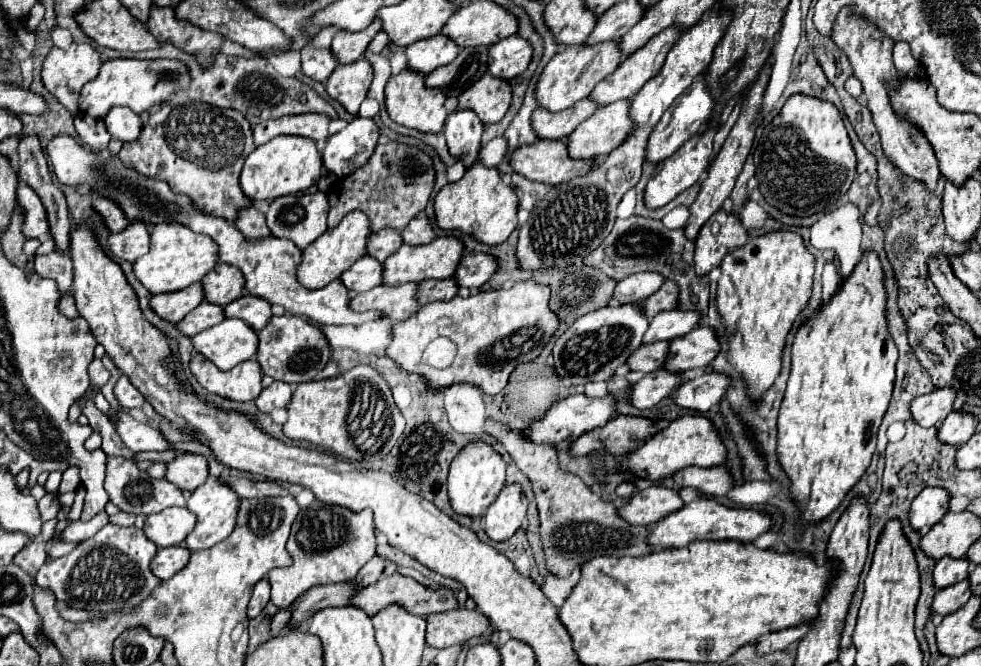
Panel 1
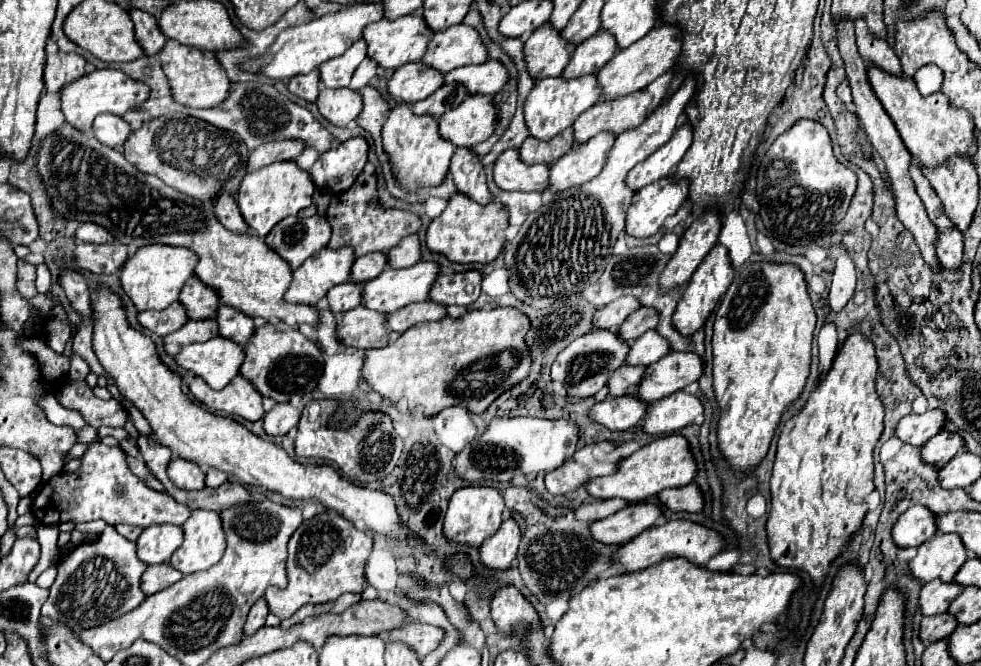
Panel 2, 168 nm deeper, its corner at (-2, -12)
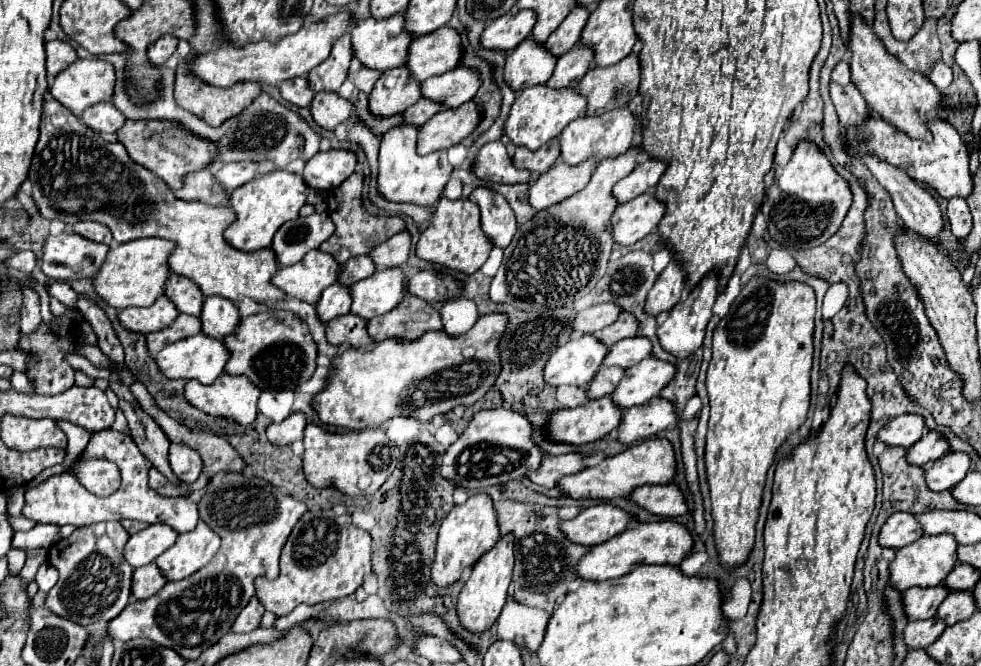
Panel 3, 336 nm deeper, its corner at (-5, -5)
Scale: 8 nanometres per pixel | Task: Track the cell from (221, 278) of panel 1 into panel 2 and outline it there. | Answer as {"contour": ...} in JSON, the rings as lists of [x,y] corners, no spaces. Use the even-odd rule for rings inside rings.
{"contour":[[[193,276],[185,282],[185,288],[181,290],[179,302],[185,304],[191,320],[215,318],[215,312],[221,306],[219,292],[215,288],[203,284],[201,280],[197,280],[197,276]]]}

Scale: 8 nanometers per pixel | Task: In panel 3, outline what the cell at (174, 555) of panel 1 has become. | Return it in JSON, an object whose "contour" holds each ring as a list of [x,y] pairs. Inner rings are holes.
{"contour":[[[154,563],[144,565],[132,573],[132,599],[148,599],[154,593],[158,593],[164,585],[164,577],[160,577],[160,569],[156,569]]]}

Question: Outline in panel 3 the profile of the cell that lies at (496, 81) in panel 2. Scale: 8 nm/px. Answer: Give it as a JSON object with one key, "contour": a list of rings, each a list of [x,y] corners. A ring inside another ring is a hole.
{"contour":[[[456,67],[444,75],[430,77],[420,83],[422,97],[440,103],[446,109],[456,109],[462,103],[470,101],[476,95],[478,87],[478,73],[466,67]]]}

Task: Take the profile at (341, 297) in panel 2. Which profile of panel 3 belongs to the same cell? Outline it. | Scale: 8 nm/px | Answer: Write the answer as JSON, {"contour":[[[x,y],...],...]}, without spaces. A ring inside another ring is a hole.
{"contour":[[[334,283],[322,291],[320,301],[316,303],[316,315],[320,321],[328,323],[334,317],[350,313],[350,303],[352,299],[348,297],[348,289],[344,285]]]}

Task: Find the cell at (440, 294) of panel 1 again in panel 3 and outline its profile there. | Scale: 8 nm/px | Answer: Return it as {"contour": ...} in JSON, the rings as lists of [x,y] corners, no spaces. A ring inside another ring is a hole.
{"contour":[[[406,295],[392,311],[368,321],[366,329],[374,341],[416,341],[426,331],[440,331],[442,321],[440,313],[434,307],[430,307],[424,299]]]}

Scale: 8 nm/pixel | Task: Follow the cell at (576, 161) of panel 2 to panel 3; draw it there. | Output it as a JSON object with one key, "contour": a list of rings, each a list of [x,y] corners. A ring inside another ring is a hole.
{"contour":[[[556,161],[544,177],[538,177],[530,191],[528,191],[528,203],[534,211],[544,211],[556,203],[562,203],[564,199],[576,195],[586,187],[590,181],[594,169],[594,161],[584,161],[584,165],[572,169],[570,165],[564,165],[562,161]]]}

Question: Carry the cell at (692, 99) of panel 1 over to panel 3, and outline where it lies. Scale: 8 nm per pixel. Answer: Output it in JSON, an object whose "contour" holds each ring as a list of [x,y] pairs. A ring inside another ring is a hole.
{"contour":[[[648,159],[644,165],[636,167],[630,175],[626,175],[624,179],[620,179],[614,185],[614,189],[612,189],[614,199],[618,203],[626,203],[626,201],[650,191],[652,187],[656,187],[656,183],[660,181],[664,171],[666,171],[666,165],[662,161]]]}

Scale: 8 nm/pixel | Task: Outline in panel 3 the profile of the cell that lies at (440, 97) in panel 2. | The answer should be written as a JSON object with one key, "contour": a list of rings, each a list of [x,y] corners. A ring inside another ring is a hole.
{"contour":[[[420,99],[402,113],[402,121],[408,125],[414,125],[414,127],[422,127],[438,111],[440,111],[440,105],[432,105],[432,101]]]}

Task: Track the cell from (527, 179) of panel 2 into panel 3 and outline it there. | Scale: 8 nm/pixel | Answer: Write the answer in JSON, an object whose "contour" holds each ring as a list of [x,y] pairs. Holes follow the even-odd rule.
{"contour":[[[492,141],[492,143],[484,145],[474,159],[472,171],[482,181],[528,183],[528,173],[524,173],[522,169],[516,169],[512,165],[512,159],[508,157],[502,141]]]}

